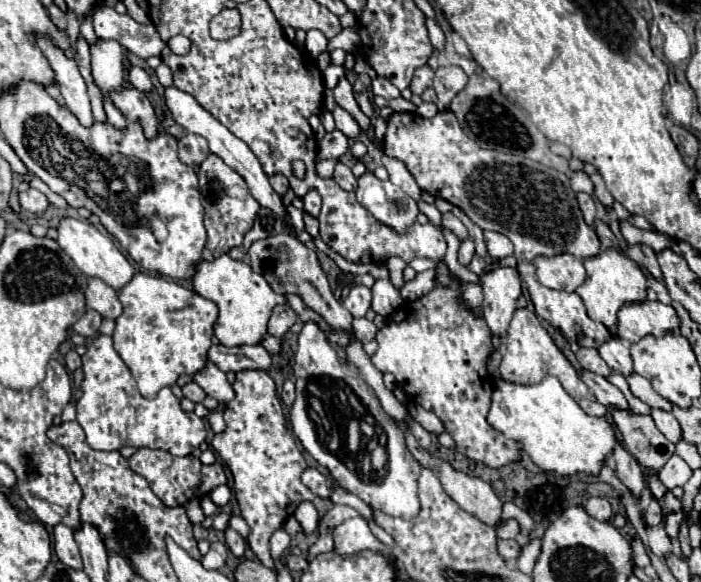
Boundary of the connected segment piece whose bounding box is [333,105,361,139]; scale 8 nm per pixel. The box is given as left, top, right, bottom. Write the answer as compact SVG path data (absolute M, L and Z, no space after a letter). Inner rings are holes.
M335 105L335 109L333 109L333 117L335 117L335 123L337 123L337 129L339 131L343 131L347 137L351 137L351 139L355 139L359 133L361 133L361 129L359 129L359 125L355 123L355 119L343 109L343 107L339 107L339 105Z

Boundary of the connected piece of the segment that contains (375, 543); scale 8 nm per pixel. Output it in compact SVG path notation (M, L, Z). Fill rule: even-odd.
M353 517L343 521L333 529L335 553L339 555L353 555L365 549L371 551L385 551L385 545L371 533L369 523L363 517Z

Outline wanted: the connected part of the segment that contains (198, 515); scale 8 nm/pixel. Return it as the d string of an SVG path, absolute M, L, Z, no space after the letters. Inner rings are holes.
M191 499L191 501L187 503L187 515L189 515L191 523L203 523L205 513L201 511L201 507L199 507L199 501L197 501L197 499Z

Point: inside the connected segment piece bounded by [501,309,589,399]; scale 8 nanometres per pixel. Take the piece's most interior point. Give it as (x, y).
(530, 355)

